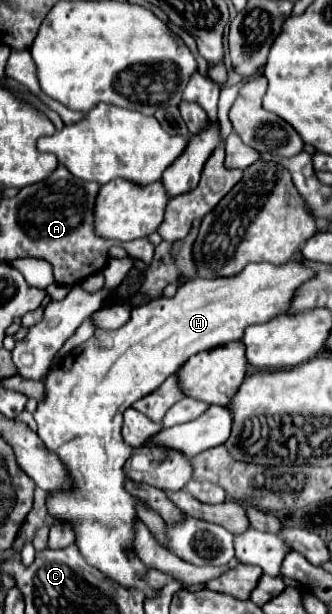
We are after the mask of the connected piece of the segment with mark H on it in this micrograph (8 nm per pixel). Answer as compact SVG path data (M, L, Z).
M261 262L245 266L243 272L231 278L191 278L175 296L159 296L133 308L129 322L121 328L97 328L87 344L69 352L63 364L49 372L45 392L59 392L59 396L43 396L33 416L45 448L65 464L71 488L51 492L47 496L47 512L71 526L75 544L87 564L125 588L139 588L145 598L159 596L163 584L177 580L155 568L147 568L141 576L131 564L131 556L135 556L135 524L139 520L137 506L147 504L125 490L123 464L131 456L131 446L121 436L123 410L159 388L193 354L241 340L247 326L283 314L295 288L311 276L313 270L301 262L283 266Z

